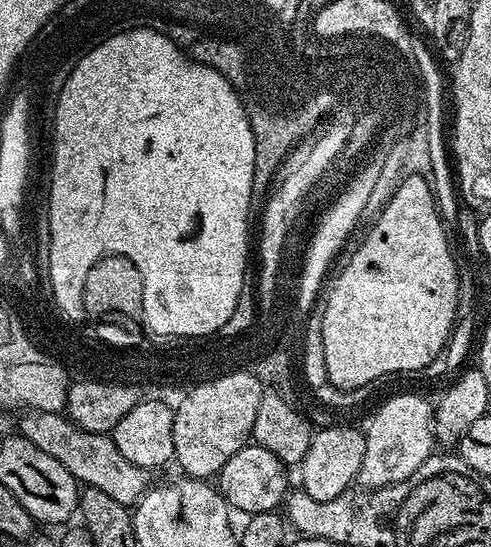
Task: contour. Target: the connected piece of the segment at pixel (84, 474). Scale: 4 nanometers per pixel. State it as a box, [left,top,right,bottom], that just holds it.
[20,411,151,506]

